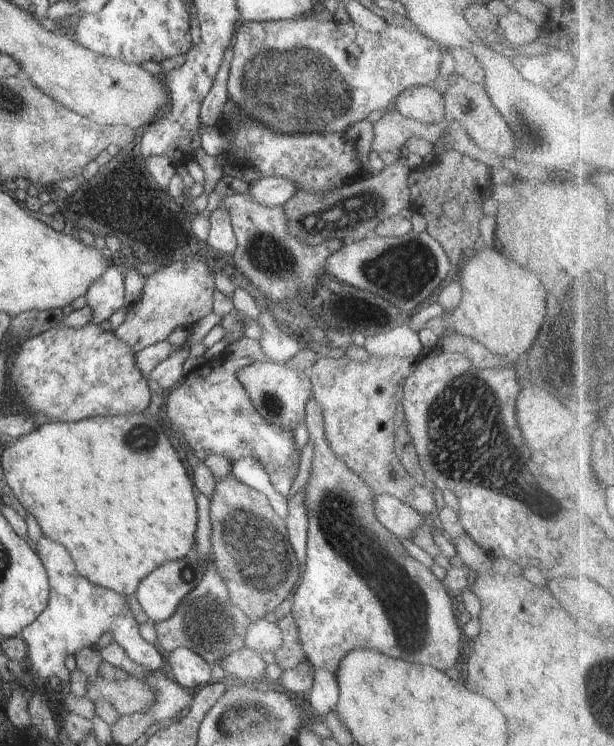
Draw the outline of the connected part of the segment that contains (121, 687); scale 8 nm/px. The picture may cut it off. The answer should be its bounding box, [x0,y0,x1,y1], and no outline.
[86,675,155,715]

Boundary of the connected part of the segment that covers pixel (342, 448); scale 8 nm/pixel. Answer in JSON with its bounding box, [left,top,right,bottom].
[305,354,436,522]

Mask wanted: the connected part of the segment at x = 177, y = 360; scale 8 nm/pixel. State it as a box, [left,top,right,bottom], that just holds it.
[148,345,189,393]

